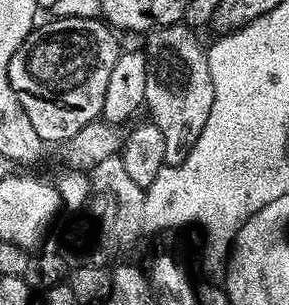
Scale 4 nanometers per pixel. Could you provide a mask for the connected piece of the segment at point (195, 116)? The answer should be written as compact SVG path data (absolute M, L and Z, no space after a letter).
M184 22L158 27L144 36L147 61L145 107L148 118L163 133L165 163L182 163L195 145L213 104L213 82L206 44L197 40L198 32Z

